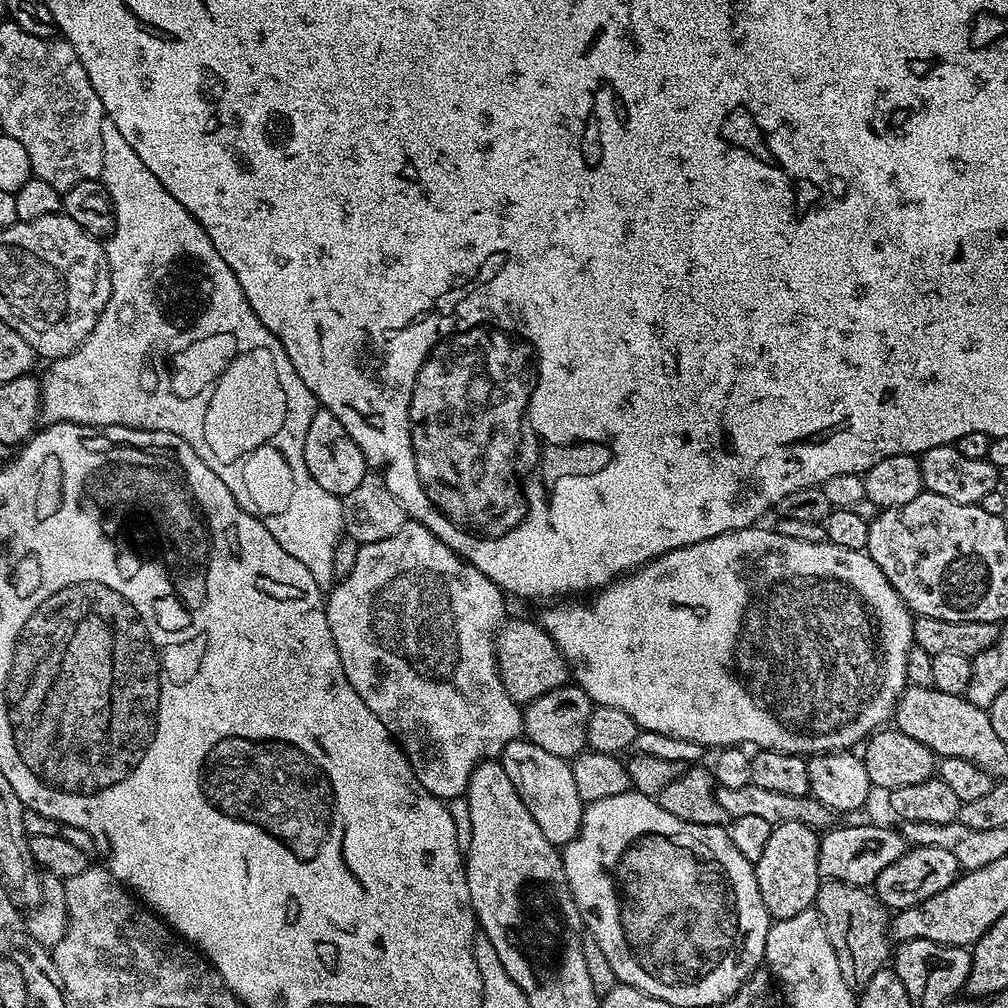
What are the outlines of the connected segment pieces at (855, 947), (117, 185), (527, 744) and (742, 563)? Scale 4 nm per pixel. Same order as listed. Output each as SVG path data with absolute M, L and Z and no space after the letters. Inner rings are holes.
M824 880L821 883L818 894L816 895L816 903L814 905L816 913L822 918L822 926L826 930L826 938L830 938L830 946L834 946L834 954L838 954L838 970L842 970L842 979L846 981L846 986L850 986L853 990L859 990L866 986L866 982L870 982L870 978L874 978L874 974L878 974L878 970L885 967L887 958L890 956L890 912L885 908L884 903L876 897L875 891L869 890L867 887L859 884L847 884L846 882L838 882L837 880Z
M107 118L102 122L102 158L102 182L114 202L116 211L116 228L106 241L112 293L92 333L69 356L53 360L47 365L48 369L40 380L41 417L48 424L85 424L91 428L105 428L117 424L127 428L145 428L151 432L178 434L178 438L185 440L196 451L198 458L202 458L202 462L206 462L206 466L210 466L210 470L214 470L214 474L218 474L218 478L226 482L226 490L234 494L238 506L258 518L262 526L266 526L266 530L274 534L274 542L278 542L278 546L282 546L286 554L298 558L298 562L302 562L302 566L310 570L314 582L318 582L322 590L331 589L336 580L334 552L344 532L344 515L341 497L326 494L326 490L322 490L322 486L318 486L318 482L310 478L310 470L306 470L306 430L310 430L310 418L314 418L318 407L315 394L308 389L306 382L302 382L302 378L298 378L298 370L294 370L282 342L278 342L278 338L260 324L258 314L254 314L250 302L246 302L246 294L242 294L242 286L238 286L238 278L234 278L234 270L230 270L230 266L222 262L222 254L214 250L214 242L210 242L206 230L202 230L198 221L164 189L162 182L158 182L158 178L154 178L154 174L146 170L146 162L142 162L138 154L134 154L130 142L122 138L118 126L114 126L114 122Z
M527 738L510 741L498 757L506 774L510 774L510 782L514 782L514 790L518 790L518 798L530 810L530 818L538 822L542 834L550 843L557 846L568 844L580 831L580 819L586 807L584 800L578 798L578 786L574 786L574 774L569 761L558 758L558 754L550 754L542 750L542 746L534 746Z
M760 527L739 528L678 550L670 550L631 574L613 579L611 584L588 598L593 600L585 604L564 602L561 608L546 609L542 627L564 656L575 687L582 689L593 705L614 706L614 710L630 714L630 718L634 718L643 731L686 738L690 742L703 744L708 750L757 744L755 747L760 750L769 748L808 758L817 753L843 753L855 749L856 743L859 745L865 737L877 731L883 725L880 723L895 713L900 696L909 683L908 653L914 647L913 613L909 612L894 586L890 586L882 570L878 570L878 566L868 557L867 551L846 550L827 542L802 542L798 538L786 538L771 527Z

